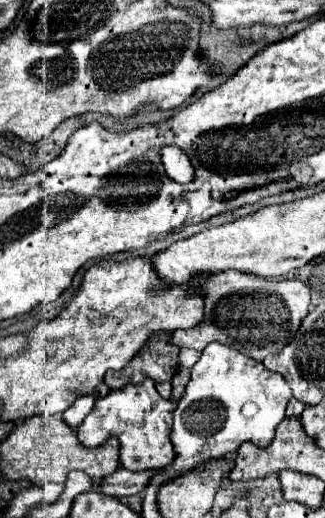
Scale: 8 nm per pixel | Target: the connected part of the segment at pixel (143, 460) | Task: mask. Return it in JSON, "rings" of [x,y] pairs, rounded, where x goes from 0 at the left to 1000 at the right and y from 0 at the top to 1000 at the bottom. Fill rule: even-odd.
{"rings":[[[462,730],[431,741],[388,741],[375,753],[338,753],[326,764],[295,768],[289,792],[277,792],[240,822],[240,849],[258,861],[308,861],[338,842],[357,842],[369,853],[369,892],[388,907],[511,903],[542,884],[523,849],[535,784],[535,772],[511,772],[486,761],[480,737],[462,737]]]}

